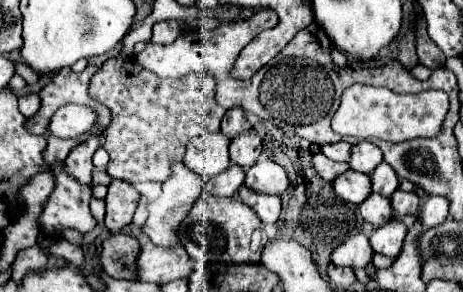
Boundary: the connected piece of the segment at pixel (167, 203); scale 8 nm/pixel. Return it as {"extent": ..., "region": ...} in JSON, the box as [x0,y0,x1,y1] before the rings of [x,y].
{"extent":[143,164,203,246],"region":[[[173,164],[173,176],[169,180],[163,182],[163,192],[157,200],[147,204],[149,210],[149,218],[143,226],[143,232],[151,238],[153,244],[157,246],[169,246],[169,244],[177,244],[177,224],[181,224],[181,220],[189,214],[189,208],[193,206],[193,202],[201,196],[201,188],[203,188],[203,180],[197,180],[197,176],[193,176],[193,172],[189,172],[189,168],[181,164]]]}

